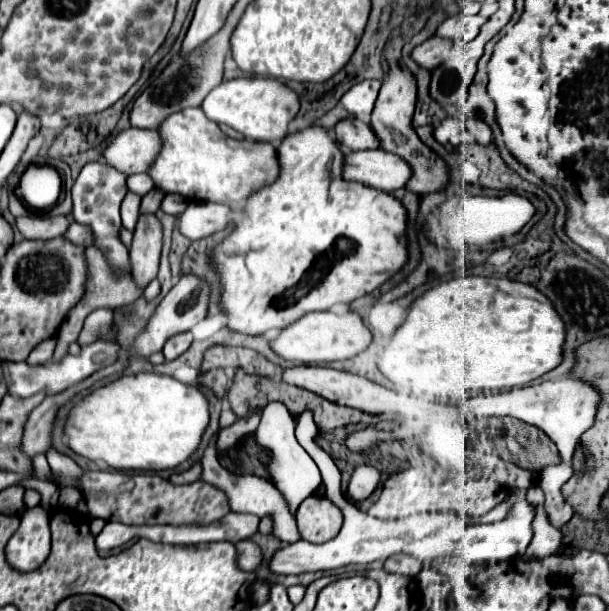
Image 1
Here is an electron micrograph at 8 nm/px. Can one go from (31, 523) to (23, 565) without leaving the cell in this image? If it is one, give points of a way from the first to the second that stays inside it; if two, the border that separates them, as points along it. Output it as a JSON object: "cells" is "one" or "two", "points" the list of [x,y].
{"cells":"one","points":[[29,534],[35,540],[28,556]]}

